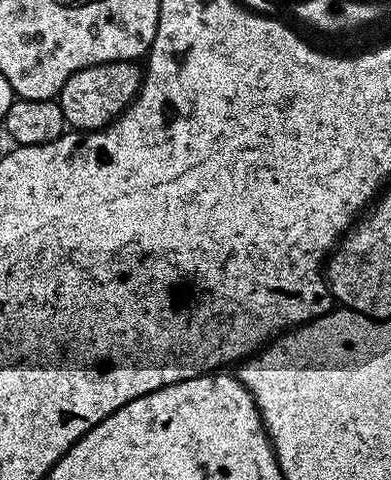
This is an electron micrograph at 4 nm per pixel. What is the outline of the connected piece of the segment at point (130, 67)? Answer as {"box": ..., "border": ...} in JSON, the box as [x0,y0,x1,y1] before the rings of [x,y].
{"box":[56,60,143,132],"border":[[[133,60],[97,64],[72,74],[56,97],[60,110],[64,110],[67,125],[79,132],[97,132],[99,128],[106,128],[136,99],[142,88],[143,75],[143,69]]]}

